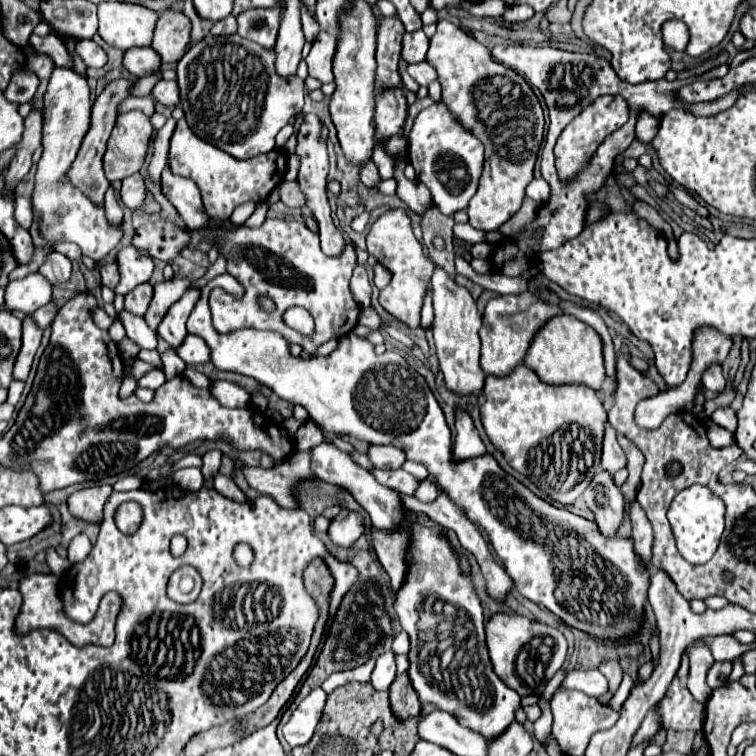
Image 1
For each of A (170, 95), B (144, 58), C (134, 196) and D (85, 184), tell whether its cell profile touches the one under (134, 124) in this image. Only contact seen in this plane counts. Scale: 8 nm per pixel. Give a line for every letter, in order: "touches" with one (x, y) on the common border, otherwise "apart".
A: apart
B: apart
C: touches (130, 174)
D: touches (105, 149)

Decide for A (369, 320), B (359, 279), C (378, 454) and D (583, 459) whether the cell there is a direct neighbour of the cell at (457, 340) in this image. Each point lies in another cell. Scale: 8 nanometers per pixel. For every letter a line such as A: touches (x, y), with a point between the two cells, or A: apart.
A: apart
B: apart
C: apart
D: touches (483, 383)

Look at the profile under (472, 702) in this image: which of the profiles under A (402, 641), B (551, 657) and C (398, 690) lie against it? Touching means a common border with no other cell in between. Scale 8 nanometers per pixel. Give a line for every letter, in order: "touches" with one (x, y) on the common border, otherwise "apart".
A: touches (408, 639)
B: touches (492, 664)
C: touches (413, 689)

